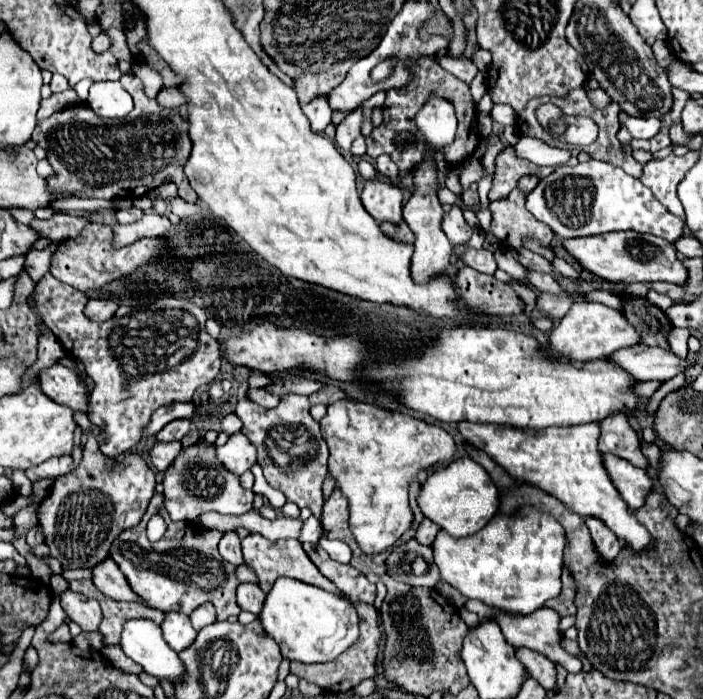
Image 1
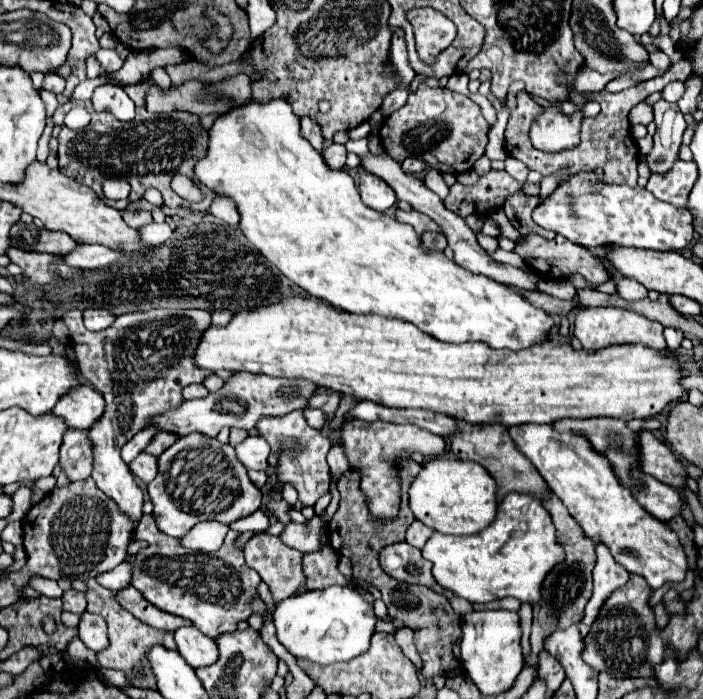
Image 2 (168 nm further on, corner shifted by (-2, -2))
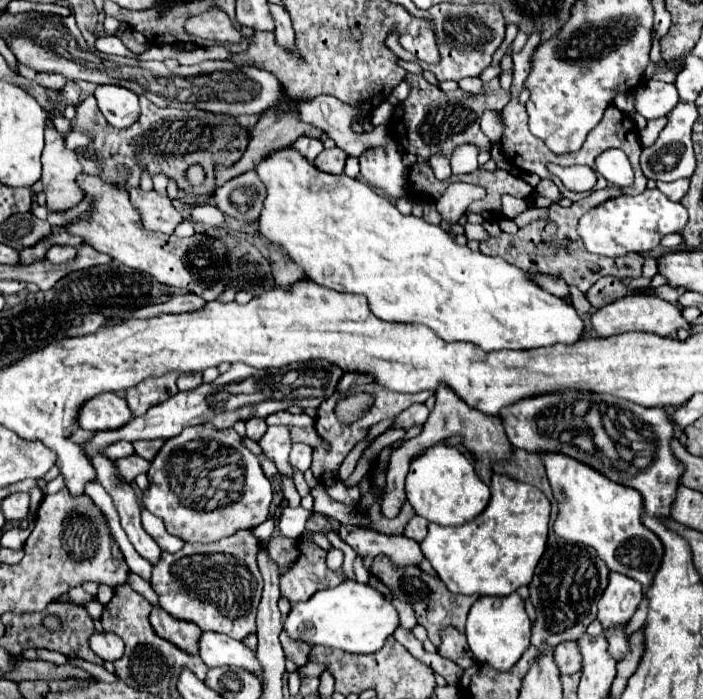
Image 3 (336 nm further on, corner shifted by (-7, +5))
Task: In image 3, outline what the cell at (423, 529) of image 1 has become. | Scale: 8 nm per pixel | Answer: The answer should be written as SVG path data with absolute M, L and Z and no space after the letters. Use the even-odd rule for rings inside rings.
M414 515L414 517L408 521L408 525L406 525L406 529L404 529L404 535L420 543L420 541L426 537L426 533L428 533L426 529L428 529L428 521L422 519L422 517L418 517L418 515Z

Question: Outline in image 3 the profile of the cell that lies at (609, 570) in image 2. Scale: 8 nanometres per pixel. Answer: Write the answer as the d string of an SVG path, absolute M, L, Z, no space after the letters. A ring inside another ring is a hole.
M610 573L608 587L598 601L598 621L604 629L628 623L642 597L644 591L638 581L632 581L632 577L624 577L622 573Z

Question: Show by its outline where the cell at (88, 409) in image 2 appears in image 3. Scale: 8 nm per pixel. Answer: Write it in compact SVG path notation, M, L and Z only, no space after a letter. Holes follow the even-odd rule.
M100 393L80 407L78 427L88 431L118 429L132 419L124 397L116 393Z

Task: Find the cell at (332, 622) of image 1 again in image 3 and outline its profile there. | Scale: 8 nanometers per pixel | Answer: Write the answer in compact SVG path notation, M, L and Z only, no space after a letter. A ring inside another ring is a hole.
M346 579L334 589L322 589L314 593L308 601L298 601L292 605L284 631L308 645L324 645L330 649L340 649L348 653L374 653L378 651L386 637L398 627L398 613L392 607L390 599L358 581Z

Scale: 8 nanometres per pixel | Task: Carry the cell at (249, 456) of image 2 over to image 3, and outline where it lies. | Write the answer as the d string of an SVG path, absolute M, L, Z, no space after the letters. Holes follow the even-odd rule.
M268 427L264 437L258 441L258 445L262 449L262 457L270 459L282 475L292 479L294 471L292 471L292 465L288 461L288 453L292 447L290 429L288 427Z

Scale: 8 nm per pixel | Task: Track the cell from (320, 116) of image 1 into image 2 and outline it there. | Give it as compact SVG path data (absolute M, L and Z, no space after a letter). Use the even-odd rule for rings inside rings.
M307 116L307 118L303 118L303 122L301 122L301 136L317 150L317 152L321 152L323 150L323 136L321 136L321 128Z

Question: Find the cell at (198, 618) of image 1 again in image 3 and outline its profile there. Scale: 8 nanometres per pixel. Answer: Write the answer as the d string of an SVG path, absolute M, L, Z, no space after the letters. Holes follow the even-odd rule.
M158 605L152 607L150 623L152 623L154 631L160 637L176 643L180 649L184 649L188 653L194 653L194 655L198 653L198 645L196 645L196 641L200 637L200 627L198 625L192 625L190 621L176 621L176 619L172 619Z

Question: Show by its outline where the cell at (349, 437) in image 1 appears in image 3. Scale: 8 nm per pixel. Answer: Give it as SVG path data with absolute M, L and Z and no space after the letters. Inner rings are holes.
M424 403L422 405L412 405L412 407L408 407L404 413L400 413L396 417L394 427L408 431L408 429L412 429L416 425L422 425L428 419L428 415L430 415L430 411L428 411L428 407Z

